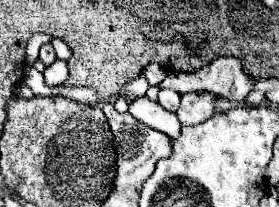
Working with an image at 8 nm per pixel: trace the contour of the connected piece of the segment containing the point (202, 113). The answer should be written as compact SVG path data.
M187 93L181 97L177 117L179 117L181 125L199 125L213 115L213 109L215 109L215 97L213 95Z

